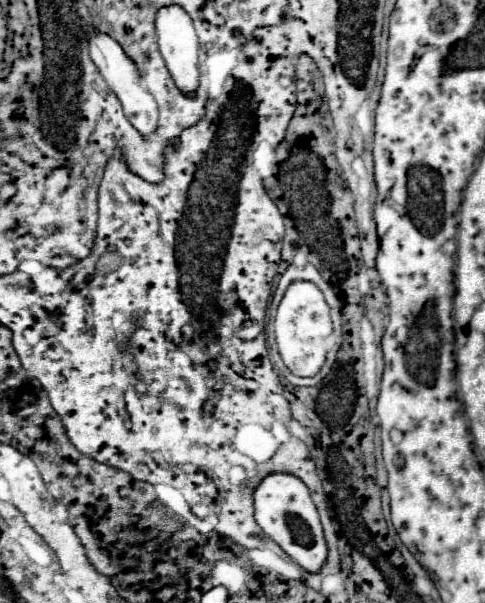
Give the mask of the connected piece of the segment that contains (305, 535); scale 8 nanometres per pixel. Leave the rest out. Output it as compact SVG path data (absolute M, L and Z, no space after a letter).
M270 473L260 481L260 485L254 489L254 519L260 525L260 529L272 541L276 541L292 561L302 565L306 571L318 571L326 561L328 549L318 519L318 511L310 499L308 487L296 475Z

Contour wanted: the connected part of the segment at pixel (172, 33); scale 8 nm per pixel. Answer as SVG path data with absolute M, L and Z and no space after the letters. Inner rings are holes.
M180 5L160 7L156 13L156 33L158 33L158 49L166 61L166 67L174 79L174 83L186 93L192 95L198 87L198 37L194 31L194 23L190 15Z

